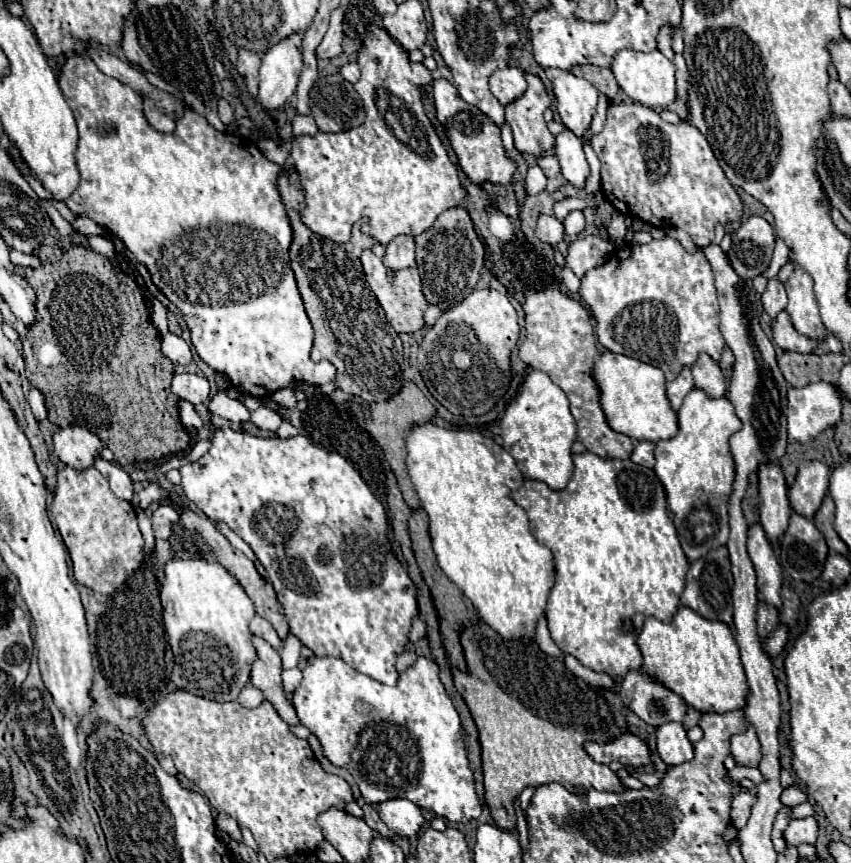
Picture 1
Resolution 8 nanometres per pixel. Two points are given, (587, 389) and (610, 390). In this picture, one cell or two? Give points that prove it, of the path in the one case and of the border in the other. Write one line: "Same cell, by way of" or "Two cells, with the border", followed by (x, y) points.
Two cells, with the border (601, 351), (600, 357), (596, 358), (593, 373), (598, 390), (600, 390), (601, 407), (605, 412), (609, 427), (613, 430)

